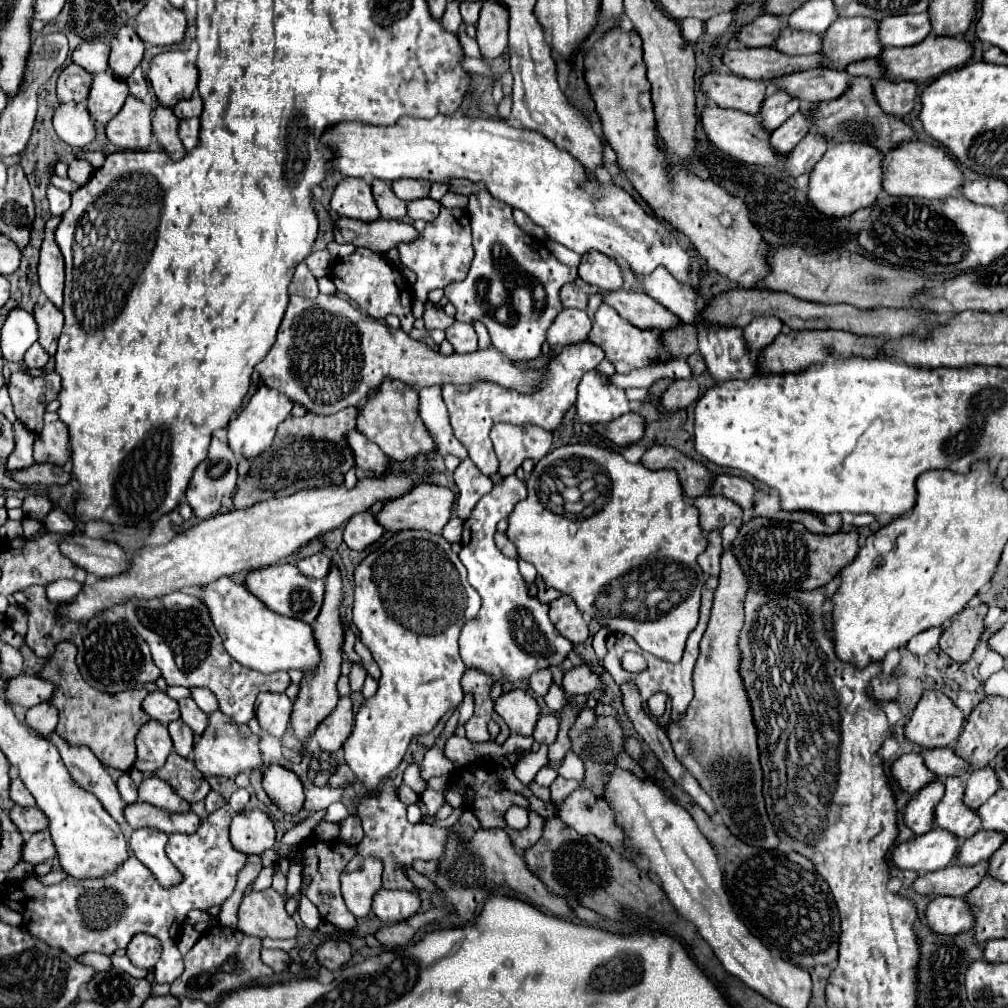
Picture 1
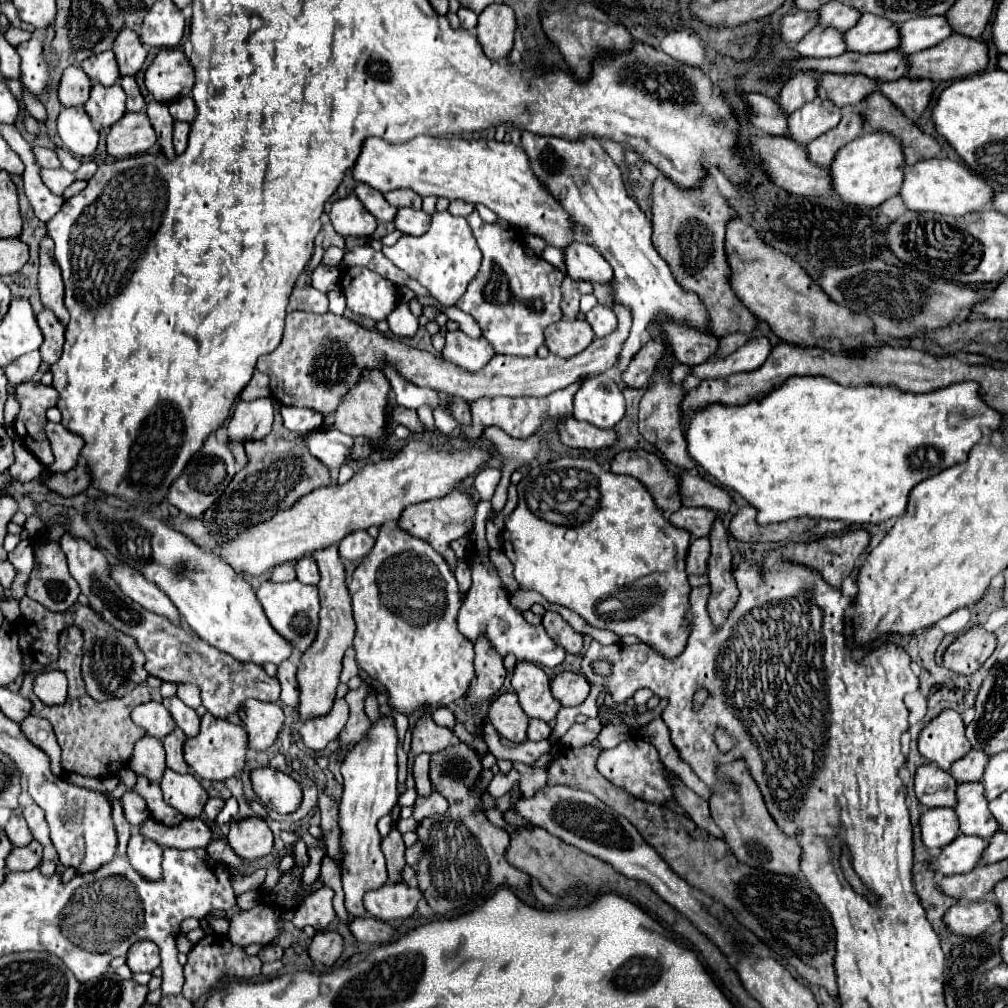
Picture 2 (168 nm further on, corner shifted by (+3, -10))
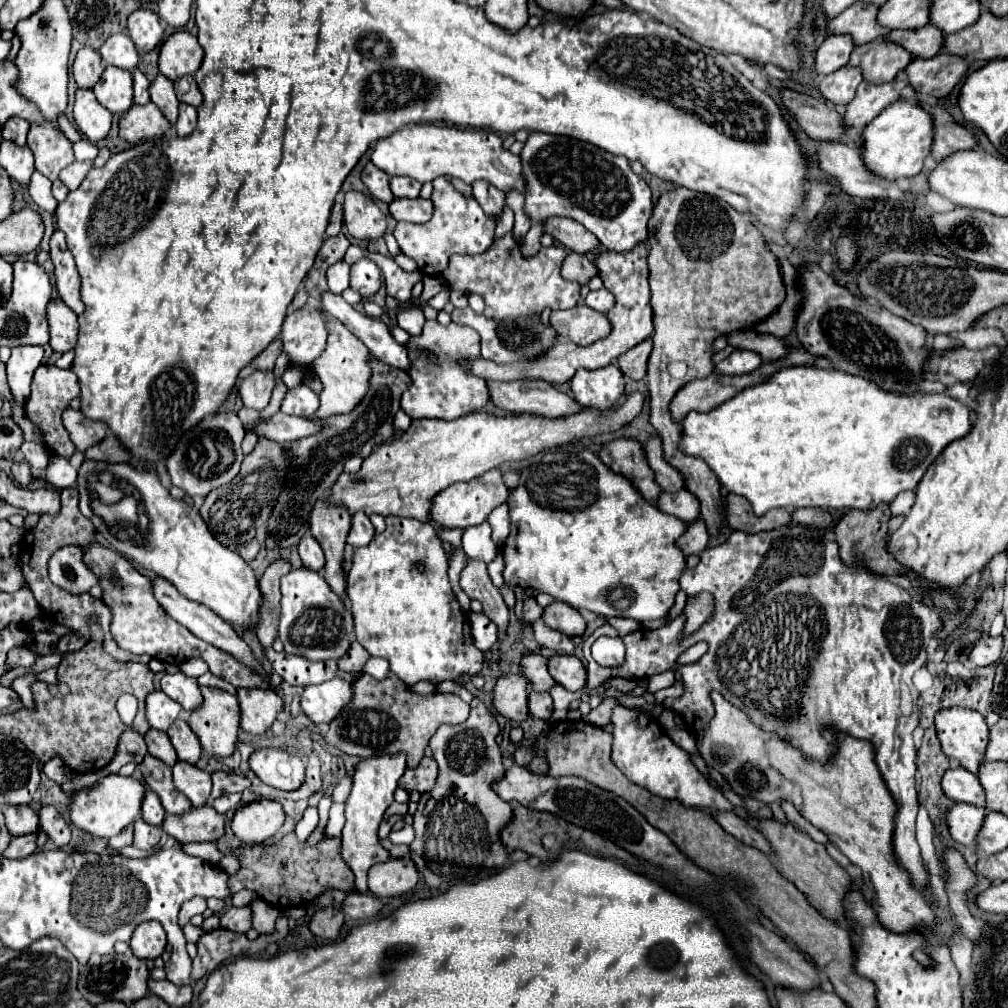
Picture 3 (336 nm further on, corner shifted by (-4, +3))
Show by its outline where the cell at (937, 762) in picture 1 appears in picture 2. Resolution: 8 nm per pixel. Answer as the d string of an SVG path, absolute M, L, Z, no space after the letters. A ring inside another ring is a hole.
M969 750L969 754L965 754L965 758L959 758L959 762L953 762L949 772L953 774L953 778L957 778L957 784L979 782L987 760L989 760L987 754L983 754L979 750Z

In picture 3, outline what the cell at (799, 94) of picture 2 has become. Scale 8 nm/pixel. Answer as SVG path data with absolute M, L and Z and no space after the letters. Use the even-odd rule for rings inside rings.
M828 35L816 53L816 71L818 75L828 75L848 63L848 57L854 49L850 35Z

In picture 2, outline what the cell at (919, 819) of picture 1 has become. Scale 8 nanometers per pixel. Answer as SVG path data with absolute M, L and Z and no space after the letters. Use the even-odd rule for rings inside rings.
M929 808L919 818L921 826L921 840L925 848L929 848L929 854L937 854L939 848L949 844L957 832L957 816L953 808Z

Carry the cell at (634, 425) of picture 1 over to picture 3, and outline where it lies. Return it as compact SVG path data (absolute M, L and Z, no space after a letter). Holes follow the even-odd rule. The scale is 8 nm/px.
M542 379L486 381L486 385L488 385L492 405L510 413L566 417L582 409L572 397L568 397L566 393L560 393L548 381L542 381Z

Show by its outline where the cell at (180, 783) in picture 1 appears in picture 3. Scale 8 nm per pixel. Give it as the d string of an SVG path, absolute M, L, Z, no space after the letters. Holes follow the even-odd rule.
M178 761L172 767L172 775L174 775L174 787L192 801L192 807L202 807L208 803L212 781L206 771L186 761Z

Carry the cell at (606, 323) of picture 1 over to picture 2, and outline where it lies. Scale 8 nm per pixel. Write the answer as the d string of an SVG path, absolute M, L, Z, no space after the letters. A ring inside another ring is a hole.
M597 304L593 310L587 312L587 322L591 324L595 336L607 336L613 330L617 330L617 316L611 308Z

